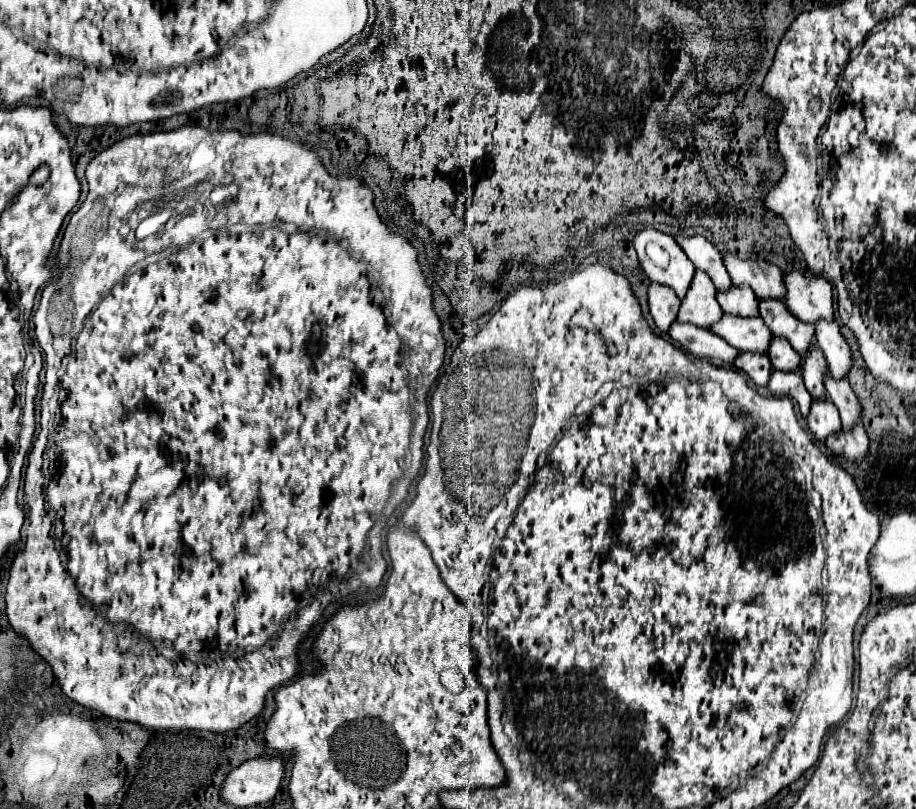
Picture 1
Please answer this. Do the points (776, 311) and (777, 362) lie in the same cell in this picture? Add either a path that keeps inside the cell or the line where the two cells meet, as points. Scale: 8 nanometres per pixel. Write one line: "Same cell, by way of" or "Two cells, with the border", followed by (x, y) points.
Two cells, with the border (773, 336), (783, 337), (784, 339), (787, 339), (790, 342), (791, 348), (794, 348), (801, 356), (803, 356)

